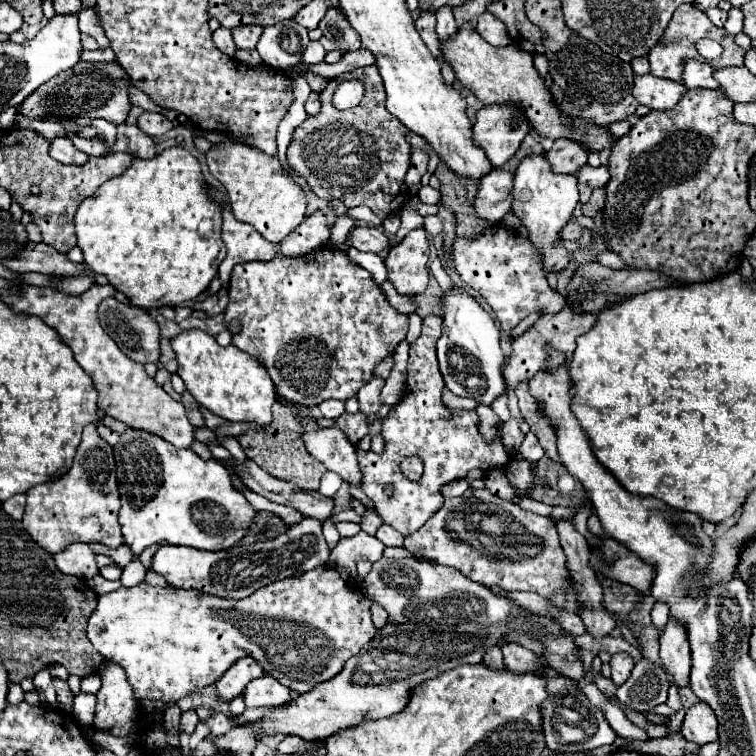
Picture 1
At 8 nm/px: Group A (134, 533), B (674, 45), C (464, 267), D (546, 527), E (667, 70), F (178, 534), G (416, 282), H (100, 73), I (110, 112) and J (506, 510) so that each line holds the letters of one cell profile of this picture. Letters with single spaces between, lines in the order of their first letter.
A F
B E
C
D J
G
H I

